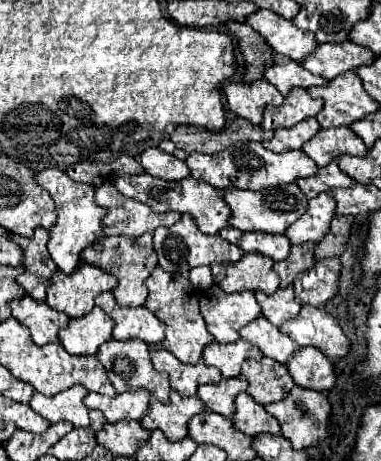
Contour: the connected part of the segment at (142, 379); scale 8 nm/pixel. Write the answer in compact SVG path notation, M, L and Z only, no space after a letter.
M107 340L99 346L97 360L105 366L107 376L117 392L147 388L151 382L149 346L143 340Z

